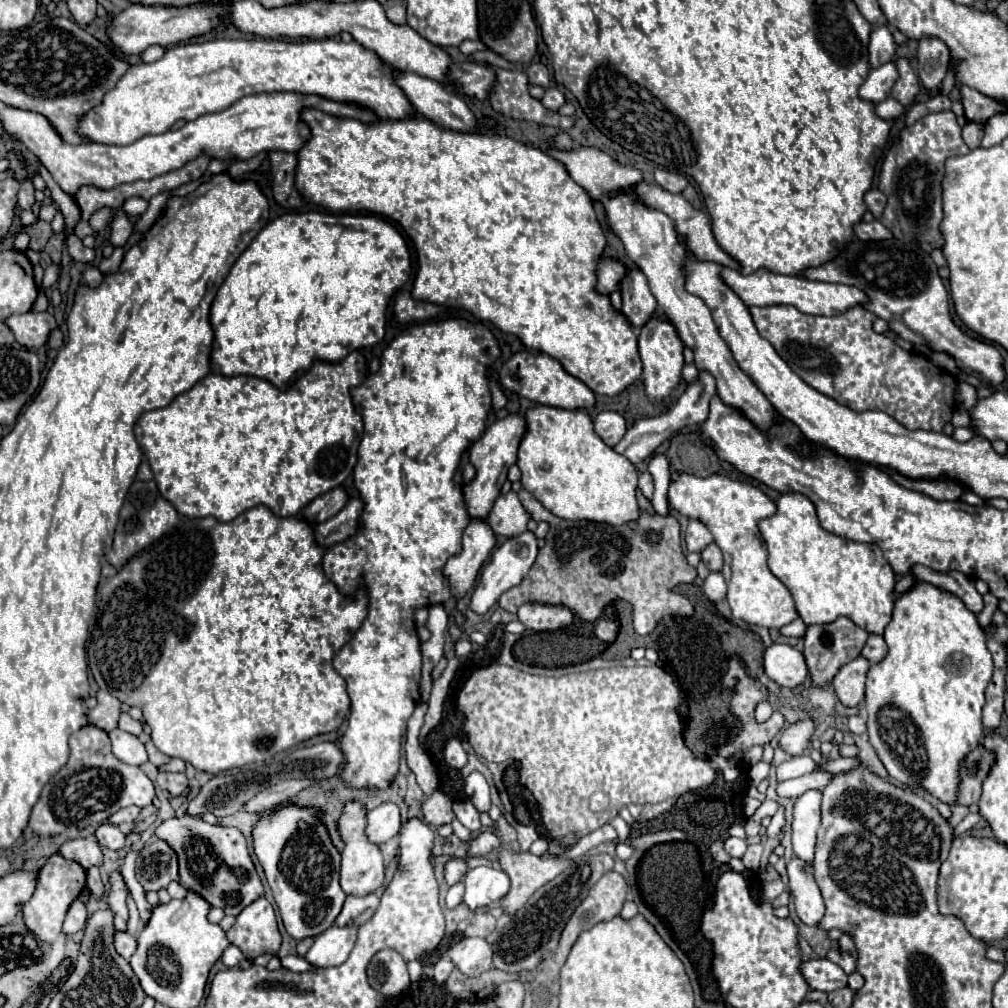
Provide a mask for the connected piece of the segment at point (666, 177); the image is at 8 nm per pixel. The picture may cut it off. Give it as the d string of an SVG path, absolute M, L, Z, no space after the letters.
M657 169L655 171L655 183L661 185L663 189L667 189L669 193L681 193L689 185L685 175L671 173L671 171L665 171L665 169Z

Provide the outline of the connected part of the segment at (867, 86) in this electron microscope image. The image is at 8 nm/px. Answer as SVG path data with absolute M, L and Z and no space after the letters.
M885 63L879 69L873 69L865 83L859 89L859 97L871 103L881 103L891 95L891 87L897 81L897 69L895 63Z

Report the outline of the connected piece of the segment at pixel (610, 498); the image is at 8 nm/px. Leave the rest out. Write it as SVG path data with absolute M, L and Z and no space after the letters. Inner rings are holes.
M537 405L533 409L527 411L525 415L527 419L527 433L519 445L519 469L523 473L521 477L521 483L523 487L545 507L549 509L553 515L557 517L565 517L565 519L587 519L587 521L597 521L597 523L609 523L609 525L625 525L629 521L637 521L637 517L641 515L641 509L637 505L637 471L635 471L635 465L627 459L627 457L621 457L619 453L615 453L611 447L607 447L601 437L597 437L597 433L593 431L593 421L591 417L585 413L585 411L567 411L567 409L557 409L557 407L547 407L547 405Z

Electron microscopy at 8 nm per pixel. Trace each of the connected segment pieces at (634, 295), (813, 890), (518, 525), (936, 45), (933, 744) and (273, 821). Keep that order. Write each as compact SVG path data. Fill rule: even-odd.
M631 267L623 279L623 315L627 317L629 325L633 325L633 329L641 329L641 325L645 325L645 321L649 321L649 317L653 317L653 313L657 311L657 301L647 285L647 277Z
M793 857L787 863L787 877L789 877L789 895L795 901L795 913L805 925L817 925L819 915L825 913L823 897L813 877L813 865Z
M515 491L501 493L487 517L491 529L497 535L505 535L505 537L517 537L525 533L529 519L531 515L525 511Z
M925 37L919 41L917 73L927 91L939 91L941 81L949 69L949 47L937 37Z
M917 583L911 591L907 591L905 595L895 599L895 609L893 609L893 617L891 623L885 627L885 641L889 645L889 653L885 655L885 659L881 659L879 663L873 663L869 667L867 673L867 691L865 691L865 703L867 703L867 735L869 741L873 745L873 749L877 751L877 757L881 759L881 763L885 765L885 769L889 771L889 775L903 783L909 789L925 789L929 795L937 797L939 801L947 803L947 805L957 805L959 799L959 785L961 785L961 761L979 745L979 739L983 737L983 725L981 725L981 707L985 705L985 687L991 681L991 673L993 673L993 659L991 653L985 645L985 631L979 627L975 613L971 613L953 593L943 591L939 587L933 587L929 583Z
M283 805L279 809L263 811L253 829L253 847L265 869L285 931L297 941L327 931L341 913L347 895L339 885L341 855L331 843L327 829L317 819L315 809Z

